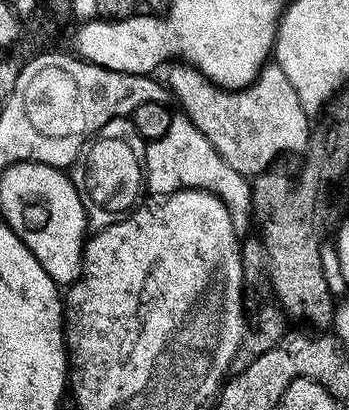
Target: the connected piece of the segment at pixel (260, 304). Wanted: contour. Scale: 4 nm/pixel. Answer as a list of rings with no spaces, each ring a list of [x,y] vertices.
[[[253,237],[245,238],[242,243],[242,254],[244,256],[244,336],[238,345],[238,351],[232,358],[231,370],[233,372],[246,369],[246,365],[253,363],[262,353],[274,349],[278,341],[289,330],[290,323],[286,318],[280,302],[276,300],[276,293],[272,285],[270,274],[270,251],[265,246],[263,239]]]

